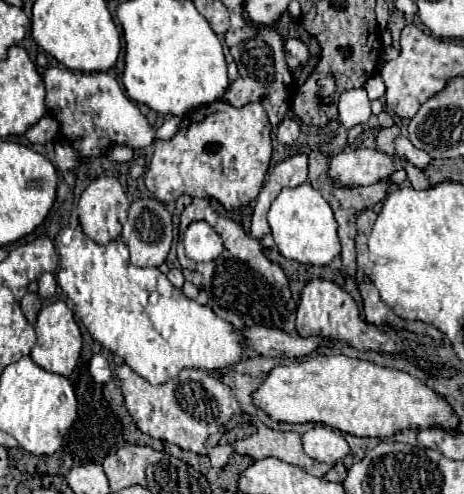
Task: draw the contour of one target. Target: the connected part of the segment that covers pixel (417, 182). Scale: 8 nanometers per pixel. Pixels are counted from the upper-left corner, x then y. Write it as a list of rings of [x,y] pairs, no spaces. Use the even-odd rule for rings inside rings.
[[[403,158],[403,166],[405,166],[407,178],[409,178],[409,182],[411,182],[413,188],[417,188],[417,190],[425,190],[425,188],[431,186],[431,182],[423,176],[423,172],[421,172],[417,166],[413,166],[407,158]]]

